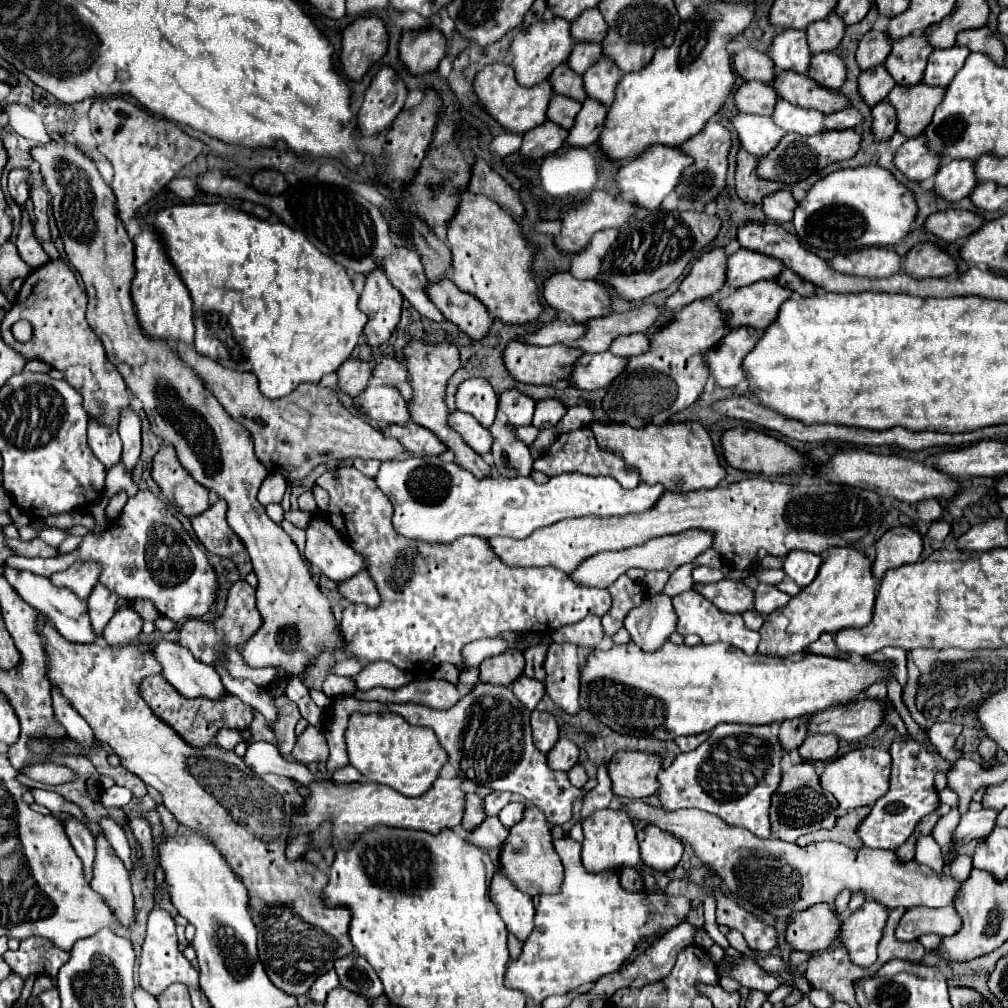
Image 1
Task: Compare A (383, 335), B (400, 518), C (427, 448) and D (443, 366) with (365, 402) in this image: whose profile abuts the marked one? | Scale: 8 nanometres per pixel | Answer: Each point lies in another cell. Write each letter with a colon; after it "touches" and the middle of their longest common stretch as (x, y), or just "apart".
A: apart
B: apart
C: touches (400, 423)
D: touches (409, 410)

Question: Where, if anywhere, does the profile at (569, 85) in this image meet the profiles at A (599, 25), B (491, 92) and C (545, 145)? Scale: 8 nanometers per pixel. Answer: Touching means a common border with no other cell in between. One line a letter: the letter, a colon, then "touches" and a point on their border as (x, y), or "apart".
A: apart
B: touches (551, 86)
C: apart

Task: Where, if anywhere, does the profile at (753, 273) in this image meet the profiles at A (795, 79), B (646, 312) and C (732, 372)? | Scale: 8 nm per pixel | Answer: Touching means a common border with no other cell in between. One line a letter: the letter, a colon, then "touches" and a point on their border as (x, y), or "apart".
A: apart
B: apart
C: apart

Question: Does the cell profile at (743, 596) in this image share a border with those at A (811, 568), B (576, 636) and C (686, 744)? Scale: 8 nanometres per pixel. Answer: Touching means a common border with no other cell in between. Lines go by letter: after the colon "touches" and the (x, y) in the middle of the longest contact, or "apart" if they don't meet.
A: apart
B: apart
C: apart

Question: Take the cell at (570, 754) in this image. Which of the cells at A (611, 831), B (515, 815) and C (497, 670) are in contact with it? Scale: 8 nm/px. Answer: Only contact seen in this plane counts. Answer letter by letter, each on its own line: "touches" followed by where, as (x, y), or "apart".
A: apart
B: apart
C: apart

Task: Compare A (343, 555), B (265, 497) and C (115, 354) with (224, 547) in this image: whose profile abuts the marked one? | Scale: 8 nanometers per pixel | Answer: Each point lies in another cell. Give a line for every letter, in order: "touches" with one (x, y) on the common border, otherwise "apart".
A: apart
B: apart
C: touches (229, 524)

